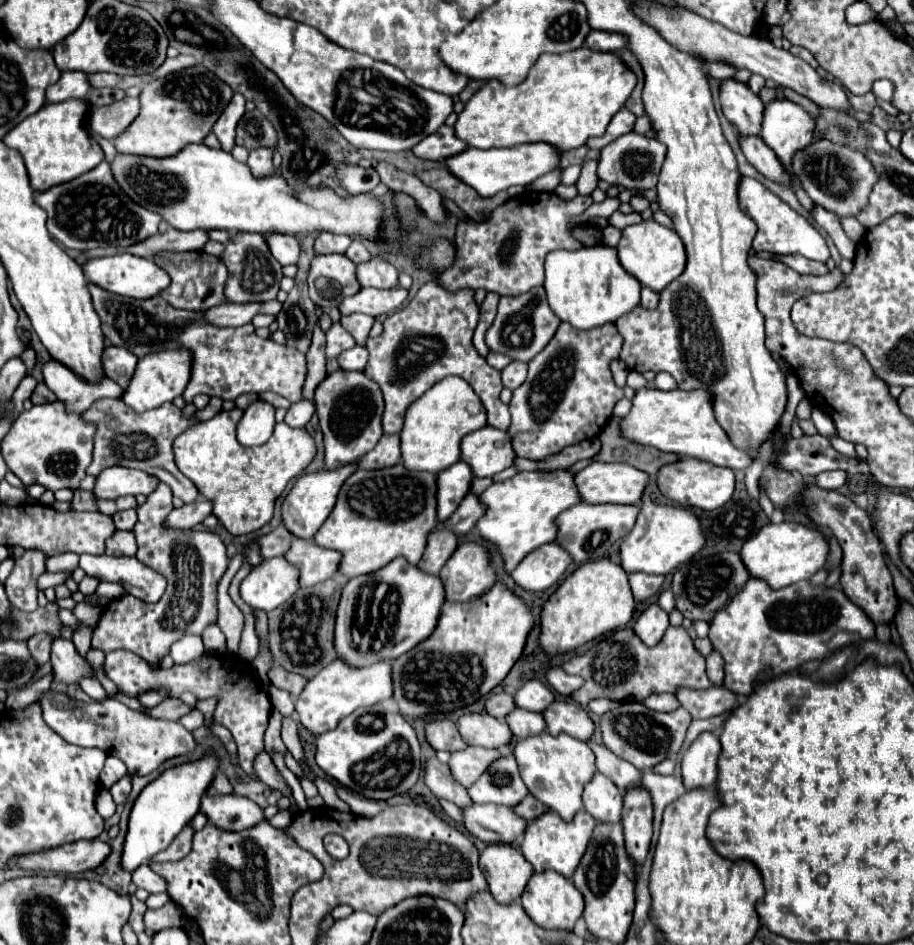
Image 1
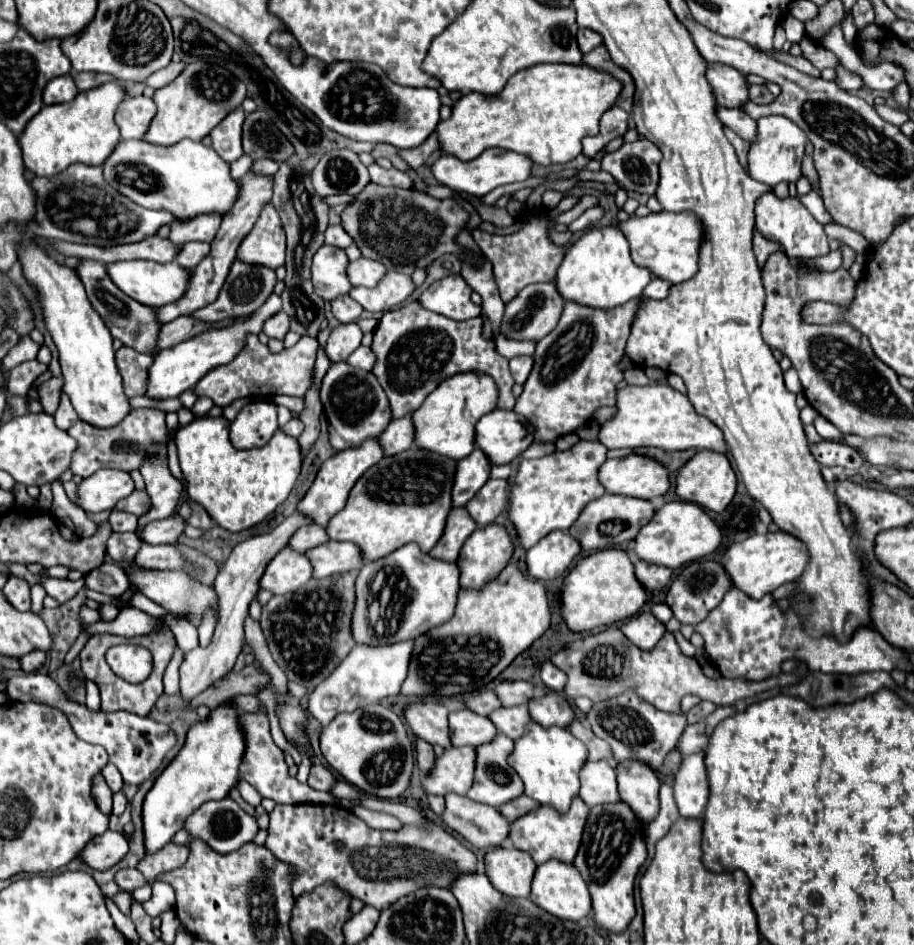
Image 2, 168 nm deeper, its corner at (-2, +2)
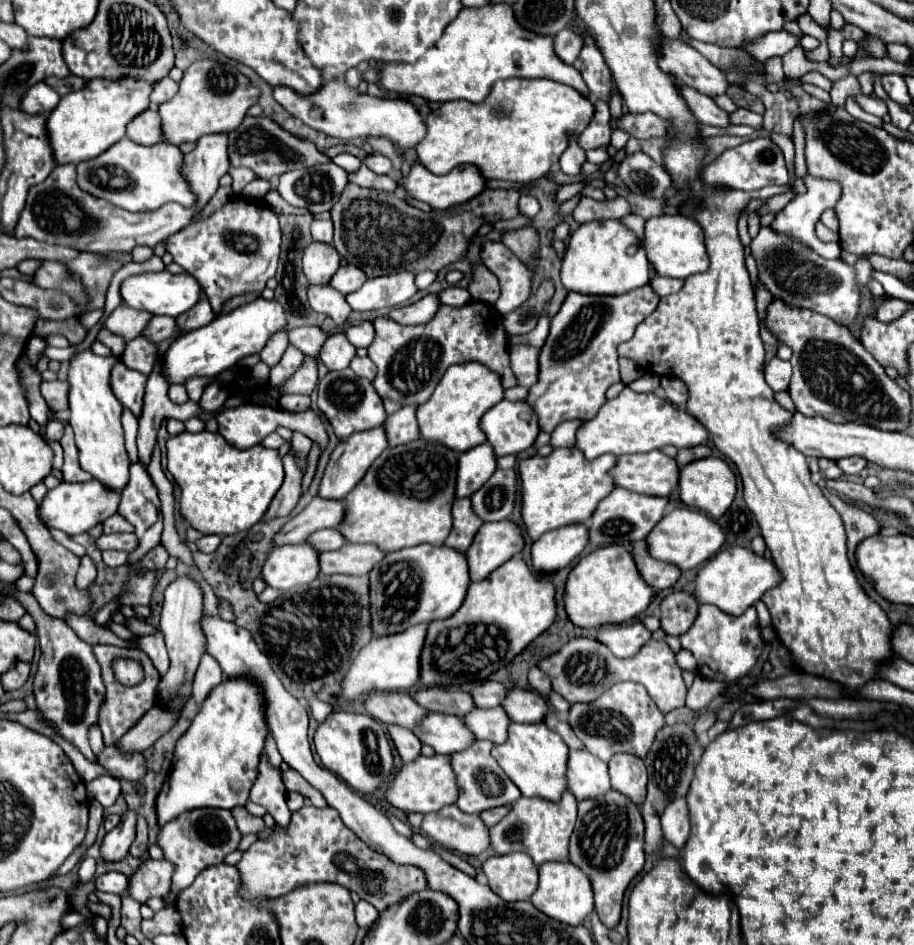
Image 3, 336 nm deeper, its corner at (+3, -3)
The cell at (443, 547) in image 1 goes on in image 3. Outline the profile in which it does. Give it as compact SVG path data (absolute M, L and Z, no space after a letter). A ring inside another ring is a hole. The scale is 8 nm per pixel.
M469 497L457 499L453 505L453 529L445 539L445 545L465 553L481 525L483 525L483 519L473 511L471 499Z

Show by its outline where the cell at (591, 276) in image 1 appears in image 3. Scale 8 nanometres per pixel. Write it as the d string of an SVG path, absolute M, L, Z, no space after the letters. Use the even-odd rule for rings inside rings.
M621 221L583 223L569 239L561 267L561 281L567 291L587 295L619 295L649 283L649 261L641 241ZM629 245L639 245L639 251L629 255Z

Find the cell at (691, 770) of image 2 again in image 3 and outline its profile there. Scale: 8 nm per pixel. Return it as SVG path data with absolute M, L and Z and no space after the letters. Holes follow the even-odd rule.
M677 799L677 803L671 803L665 809L665 815L661 815L661 827L665 839L681 849L685 845L685 839L689 837L689 813L685 807L685 799Z

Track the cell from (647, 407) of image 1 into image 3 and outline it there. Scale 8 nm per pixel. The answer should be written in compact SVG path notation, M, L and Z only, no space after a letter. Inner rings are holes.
M625 387L615 399L609 399L593 419L585 421L577 429L575 447L583 451L587 459L597 459L605 453L621 457L631 453L649 453L665 445L675 445L681 449L703 443L707 443L707 429L685 409L675 407L655 393L635 393L633 389Z

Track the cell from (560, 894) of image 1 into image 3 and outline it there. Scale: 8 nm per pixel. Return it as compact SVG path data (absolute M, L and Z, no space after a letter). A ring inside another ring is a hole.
M557 861L557 863L545 863L539 867L539 887L531 895L531 903L545 911L551 919L557 919L561 923L579 925L591 911L593 911L593 891L589 877L571 861Z

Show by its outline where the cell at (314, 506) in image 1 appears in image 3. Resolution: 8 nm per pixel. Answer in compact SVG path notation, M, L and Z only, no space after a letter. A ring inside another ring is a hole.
M375 427L369 431L359 431L351 437L347 437L345 441L341 441L335 451L331 453L331 459L327 463L325 475L321 479L319 485L319 495L331 497L331 499L345 499L345 495L361 481L361 477L367 473L367 469L371 467L371 463L389 447L387 443L387 435L383 427Z

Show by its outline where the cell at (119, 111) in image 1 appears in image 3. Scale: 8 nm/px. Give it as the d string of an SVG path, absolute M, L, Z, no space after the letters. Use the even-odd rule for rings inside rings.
M153 109L143 111L133 119L127 127L127 137L141 143L141 145L155 145L163 141L163 129L161 129L161 117Z

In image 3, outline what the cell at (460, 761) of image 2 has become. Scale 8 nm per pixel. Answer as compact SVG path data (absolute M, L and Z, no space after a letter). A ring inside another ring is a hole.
M419 755L415 761L403 763L385 791L385 801L405 813L431 813L445 805L453 805L457 801L457 783L453 779L453 769L449 767L449 755Z

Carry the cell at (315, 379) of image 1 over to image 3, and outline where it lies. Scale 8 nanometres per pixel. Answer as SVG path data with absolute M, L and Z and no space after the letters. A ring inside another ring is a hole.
M291 451L283 459L283 469L285 469L283 485L277 491L277 495L273 497L263 521L275 519L275 517L287 517L295 509L295 505L301 497L301 479L303 479L303 475L301 475L301 469L297 467L297 463L293 463L293 453Z

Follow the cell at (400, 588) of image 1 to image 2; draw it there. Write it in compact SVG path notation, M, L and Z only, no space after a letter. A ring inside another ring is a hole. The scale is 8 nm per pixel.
M406 544L394 554L380 558L378 562L368 562L362 566L356 578L356 604L352 612L352 638L356 644L364 646L388 646L404 640L414 640L428 630L442 626L454 614L458 586L458 568L456 564L434 560L428 554L422 554L418 546Z

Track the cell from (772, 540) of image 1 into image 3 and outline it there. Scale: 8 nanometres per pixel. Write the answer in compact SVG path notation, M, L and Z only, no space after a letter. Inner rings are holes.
M729 547L725 551L719 551L699 569L693 581L693 597L699 605L715 605L727 615L741 615L747 607L755 605L755 601L761 599L763 591L771 589L779 581L781 575L773 567L771 559L759 557L745 547Z

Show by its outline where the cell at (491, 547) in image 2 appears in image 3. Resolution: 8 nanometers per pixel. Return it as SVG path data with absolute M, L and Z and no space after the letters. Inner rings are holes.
M505 519L497 523L483 523L467 551L471 581L485 579L491 571L509 561L523 547L525 539L513 521Z

